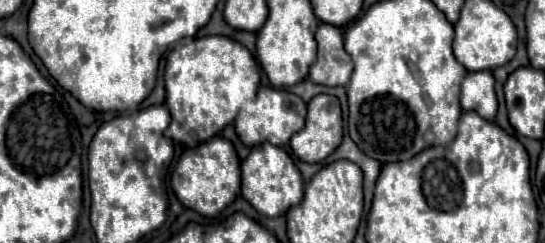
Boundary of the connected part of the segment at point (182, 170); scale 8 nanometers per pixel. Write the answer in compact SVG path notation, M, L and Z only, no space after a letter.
M216 136L198 148L184 150L172 172L172 188L186 208L192 208L206 218L216 218L238 196L238 168L240 160L234 146L226 138Z

